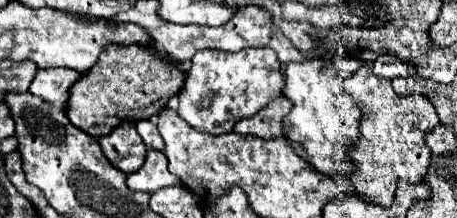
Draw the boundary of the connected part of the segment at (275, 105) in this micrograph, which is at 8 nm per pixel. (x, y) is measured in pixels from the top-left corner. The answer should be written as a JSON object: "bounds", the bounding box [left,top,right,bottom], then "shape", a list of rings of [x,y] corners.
{"bounds":[233,96,293,138],"shape":[[[277,96],[261,112],[249,118],[241,118],[241,122],[237,122],[233,132],[261,136],[261,138],[283,136],[283,120],[291,112],[291,108],[293,108],[293,102],[289,98]]]}

